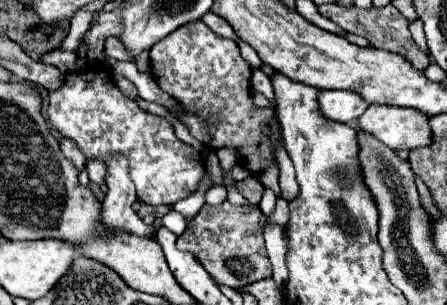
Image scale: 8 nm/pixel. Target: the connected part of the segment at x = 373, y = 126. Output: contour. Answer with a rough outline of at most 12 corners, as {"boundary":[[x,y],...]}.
{"boundary":[[371,104],[359,130],[389,148],[431,144],[429,118],[415,108]]}

